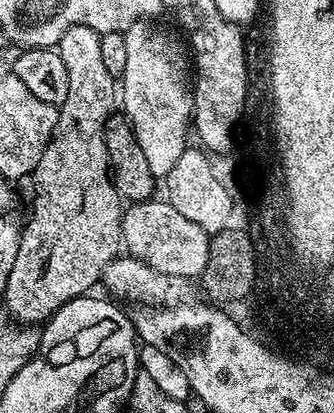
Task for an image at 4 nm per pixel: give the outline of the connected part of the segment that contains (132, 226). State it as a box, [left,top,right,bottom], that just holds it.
[123,200,211,280]

